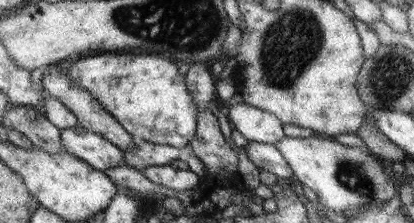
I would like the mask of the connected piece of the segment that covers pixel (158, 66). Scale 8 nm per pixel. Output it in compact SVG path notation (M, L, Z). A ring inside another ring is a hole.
M103 52L101 55L90 55L70 61L67 63L67 69L69 79L91 93L91 97L95 97L95 101L107 110L107 113L111 113L137 141L170 145L182 151L189 149L198 133L199 104L195 104L185 75L177 73L177 65L169 61L169 58L132 52Z

